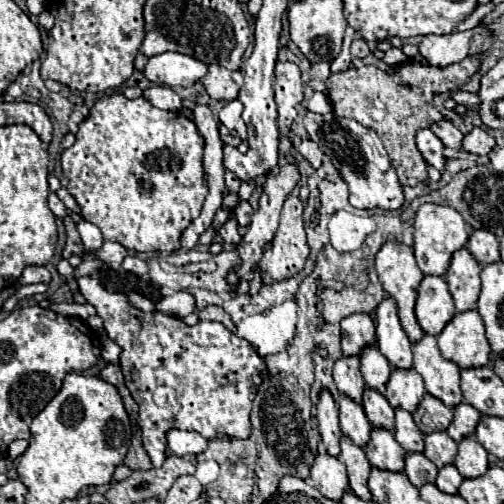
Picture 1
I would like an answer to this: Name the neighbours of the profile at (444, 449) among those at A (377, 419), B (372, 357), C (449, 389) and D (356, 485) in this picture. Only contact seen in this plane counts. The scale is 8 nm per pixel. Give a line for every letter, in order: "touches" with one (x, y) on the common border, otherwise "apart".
A: apart
B: apart
C: apart
D: apart

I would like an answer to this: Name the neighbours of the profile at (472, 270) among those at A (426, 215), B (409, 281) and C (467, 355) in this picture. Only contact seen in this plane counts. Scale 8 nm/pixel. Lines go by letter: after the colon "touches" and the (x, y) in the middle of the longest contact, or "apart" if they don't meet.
A: touches (450, 259)
B: apart
C: touches (466, 310)

